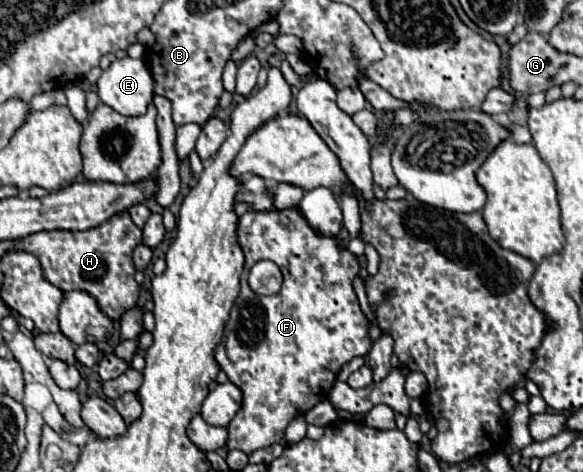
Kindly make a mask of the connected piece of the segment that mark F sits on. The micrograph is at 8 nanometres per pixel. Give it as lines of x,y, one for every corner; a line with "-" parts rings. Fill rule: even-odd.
297,206
243,214
237,224
237,244
245,254
241,292
233,304
229,322
225,326
225,338
215,348
215,360
219,368
229,376
229,380
243,392
243,406
227,426
227,448
237,448
245,454
253,454
259,448
281,442
287,424
295,416
301,416
321,400
327,400
341,366
355,356
365,356
371,348
371,338
369,320
361,312
353,290
353,280
355,276
359,276
359,262
355,254
347,248
341,248
339,238
319,234
303,218
-
259,260
271,260
281,268
283,286
279,294
259,296
249,288
249,270

